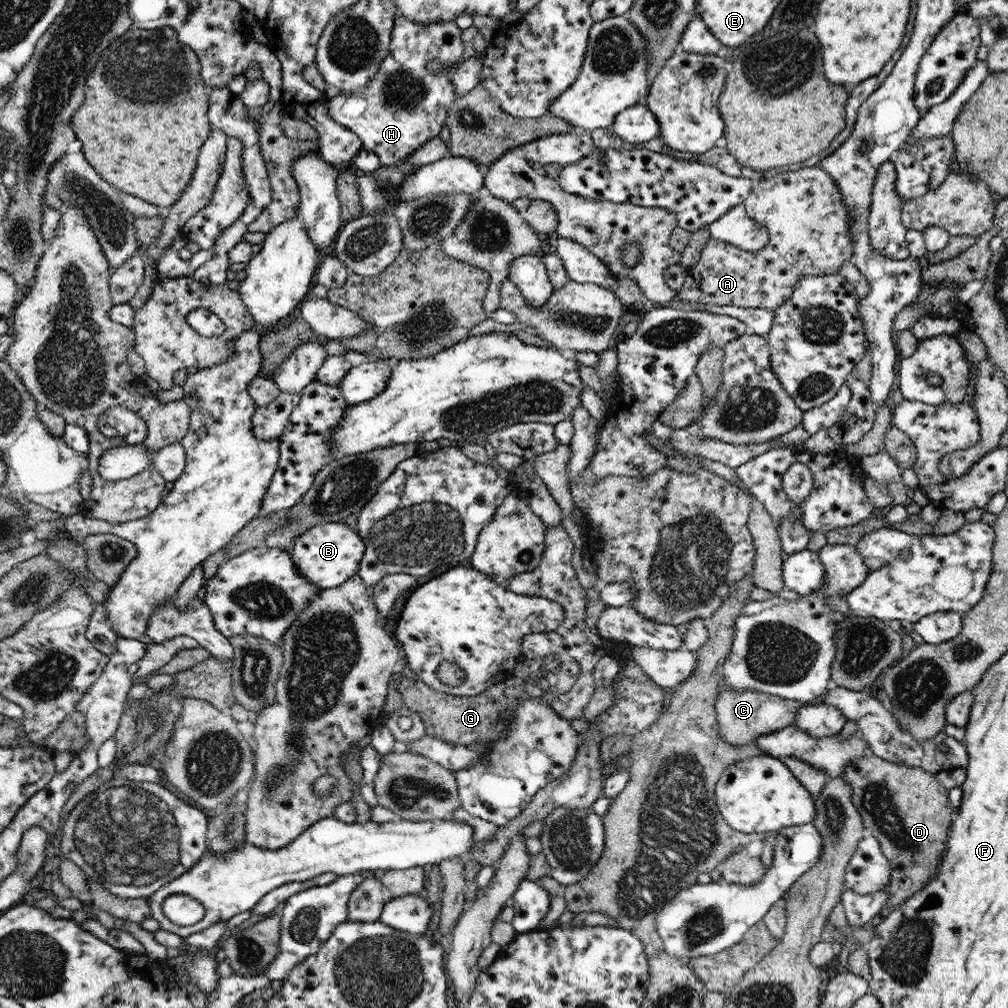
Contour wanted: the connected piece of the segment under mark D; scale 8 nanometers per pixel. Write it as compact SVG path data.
M874 756L857 758L853 763L846 764L843 778L852 788L852 801L862 817L865 832L878 840L882 853L890 862L891 881L888 886L890 895L885 906L898 907L914 893L926 888L926 884L930 884L930 880L934 880L936 873L939 873L943 857L947 852L948 832L956 812L949 802L949 790L939 782L938 776L930 772L893 764Z

